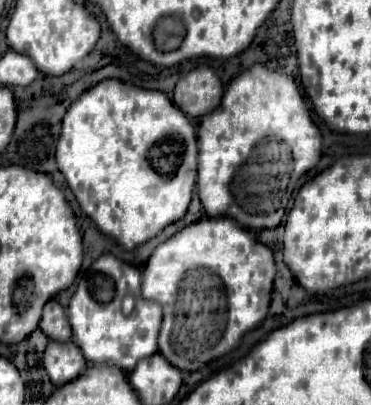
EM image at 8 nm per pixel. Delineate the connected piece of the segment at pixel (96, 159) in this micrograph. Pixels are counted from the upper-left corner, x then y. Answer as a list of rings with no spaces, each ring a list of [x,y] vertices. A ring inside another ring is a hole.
[[[118,79],[100,81],[96,87],[82,93],[66,111],[62,121],[62,133],[56,147],[58,169],[62,171],[68,187],[72,189],[80,209],[94,221],[100,233],[112,237],[126,251],[154,239],[164,227],[180,221],[190,205],[197,176],[198,147],[196,131],[190,119],[162,93],[148,91]],[[166,135],[178,135],[184,141],[184,155],[180,157],[178,173],[172,179],[162,177],[148,159],[148,151]]]

